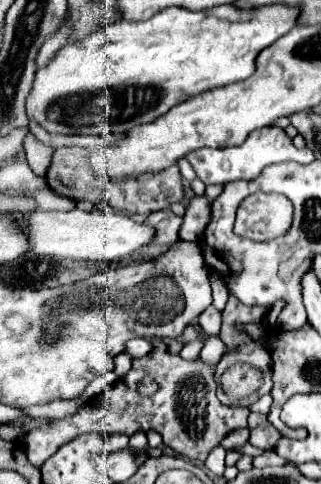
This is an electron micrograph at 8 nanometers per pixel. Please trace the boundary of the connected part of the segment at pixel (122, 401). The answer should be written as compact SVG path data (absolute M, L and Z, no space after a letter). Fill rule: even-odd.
M154 342L154 352L150 356L136 358L132 370L124 378L96 396L90 404L84 404L74 416L48 420L30 430L24 438L24 448L28 460L34 466L42 466L44 460L48 460L60 446L88 432L100 432L102 436L132 436L134 432L156 430L164 438L164 444L178 454L192 460L204 460L228 432L248 426L248 414L248 408L220 404L220 400L216 398L214 366L208 366L208 370L204 370L204 366L200 366L200 362L196 360L186 362L180 356L168 356L166 344ZM146 376L150 376L158 384L158 392L154 392L152 396L142 396L138 392L138 384Z

